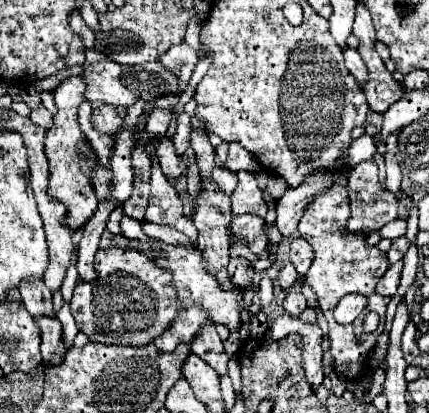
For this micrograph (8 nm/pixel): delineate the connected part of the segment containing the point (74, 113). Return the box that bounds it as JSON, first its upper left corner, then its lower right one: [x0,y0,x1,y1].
[44,77,98,231]

